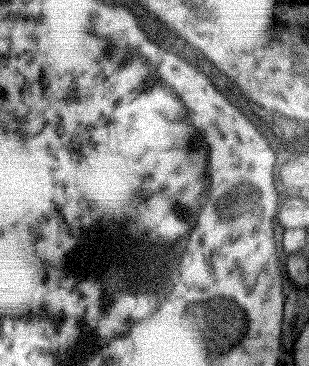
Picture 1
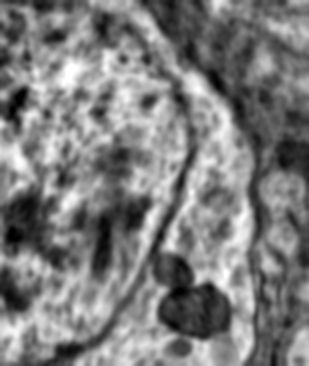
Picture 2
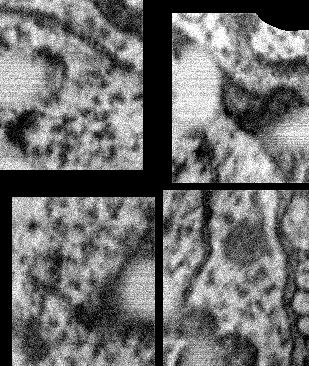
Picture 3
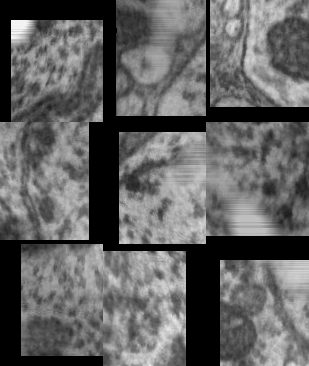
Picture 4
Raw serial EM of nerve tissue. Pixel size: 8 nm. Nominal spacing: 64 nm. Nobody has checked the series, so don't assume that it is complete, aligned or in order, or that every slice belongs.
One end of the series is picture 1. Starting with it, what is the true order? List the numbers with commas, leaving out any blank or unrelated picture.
1, 3, 2, 4

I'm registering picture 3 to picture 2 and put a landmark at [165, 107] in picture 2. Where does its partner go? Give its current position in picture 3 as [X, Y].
[191, 171]

